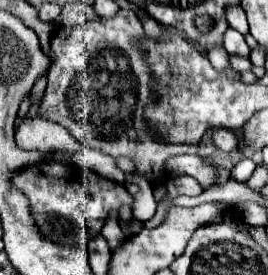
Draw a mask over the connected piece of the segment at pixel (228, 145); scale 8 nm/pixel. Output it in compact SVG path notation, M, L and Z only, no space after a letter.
M226 127L218 129L212 139L214 139L214 145L222 151L232 151L238 147L238 133L232 129L226 129Z

